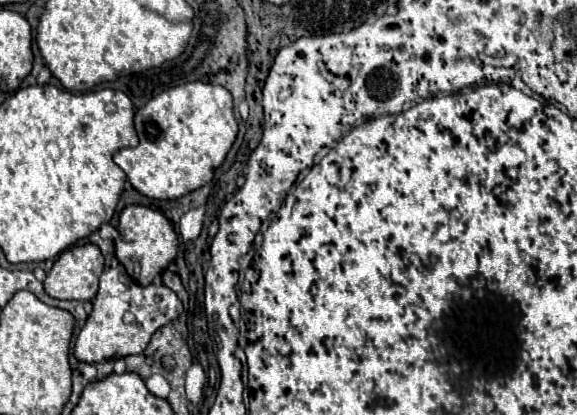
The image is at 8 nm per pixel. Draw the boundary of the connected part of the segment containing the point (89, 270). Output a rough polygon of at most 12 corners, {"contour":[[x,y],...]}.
{"contour":[[96,245],[60,253],[44,289],[92,301],[104,257]]}

